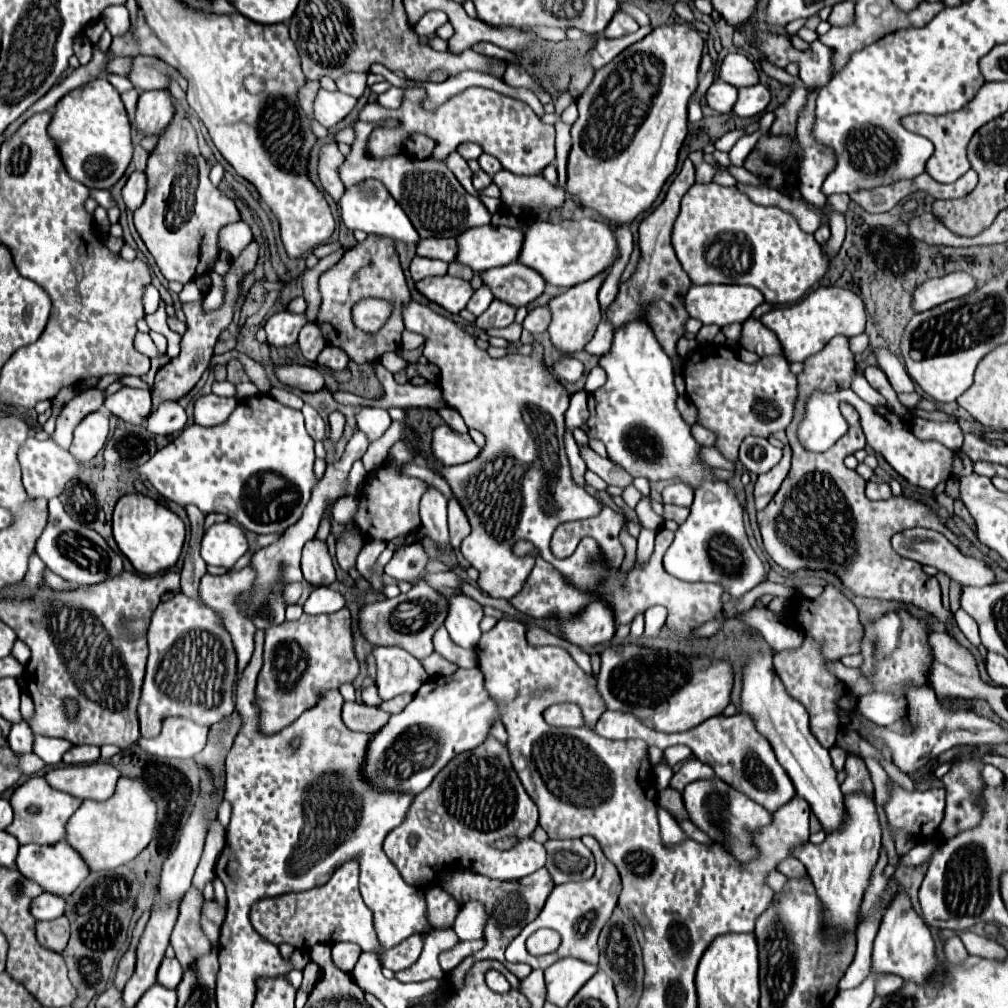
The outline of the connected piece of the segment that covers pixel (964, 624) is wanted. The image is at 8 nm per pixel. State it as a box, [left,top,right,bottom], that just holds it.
[955,608,981,646]

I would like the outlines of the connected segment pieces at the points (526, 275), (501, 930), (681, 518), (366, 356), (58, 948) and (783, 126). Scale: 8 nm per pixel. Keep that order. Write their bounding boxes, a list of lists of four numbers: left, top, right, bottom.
[[481,262,545,308],[439,868,555,988],[663,504,689,524],[317,236,411,364],[35,916,69,952],[771,86,807,138]]

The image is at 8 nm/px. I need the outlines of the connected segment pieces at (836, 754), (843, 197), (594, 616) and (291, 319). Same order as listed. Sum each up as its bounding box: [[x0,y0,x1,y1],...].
[[829,746,848,772],[829,194,849,212],[559,602,617,650],[263,310,307,348]]

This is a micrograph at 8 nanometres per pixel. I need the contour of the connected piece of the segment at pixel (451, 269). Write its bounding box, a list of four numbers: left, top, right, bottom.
[448,261,474,281]

